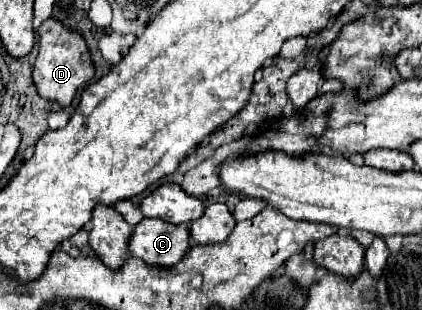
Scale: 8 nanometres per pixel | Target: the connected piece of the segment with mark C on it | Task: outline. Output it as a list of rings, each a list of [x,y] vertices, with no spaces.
[[[143,219],[129,241],[133,257],[147,265],[173,267],[177,265],[191,247],[189,227],[185,223],[173,225],[163,219]]]

